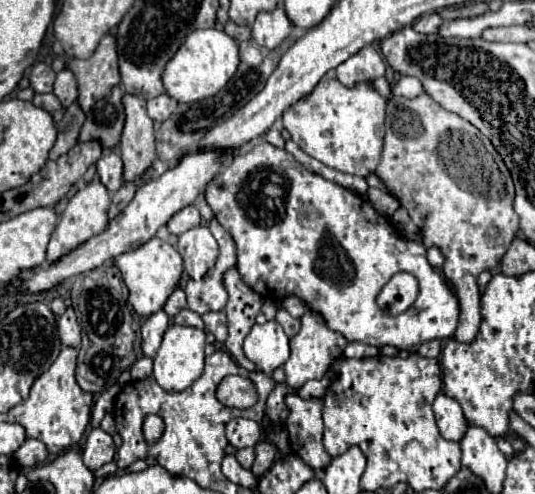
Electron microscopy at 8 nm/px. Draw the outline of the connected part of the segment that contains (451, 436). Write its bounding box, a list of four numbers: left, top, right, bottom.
[434,392,468,442]

